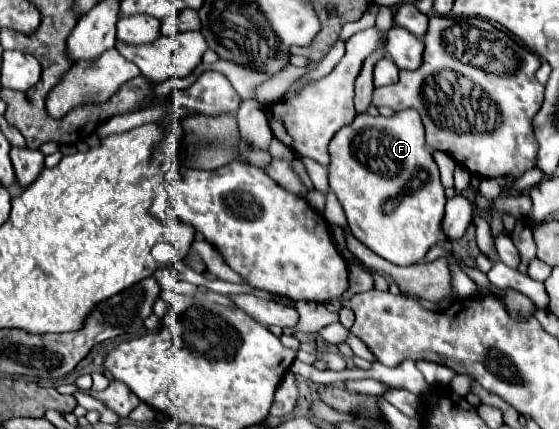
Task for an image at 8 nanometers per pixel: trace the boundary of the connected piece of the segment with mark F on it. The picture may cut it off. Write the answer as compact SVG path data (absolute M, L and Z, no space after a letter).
M402 110L396 112L392 118L370 114L356 116L354 122L342 128L330 142L330 156L330 190L338 196L352 234L374 254L382 256L392 264L410 266L424 260L426 252L434 244L448 240L442 230L446 194L440 182L438 166L430 150L426 148L424 126L416 110Z

